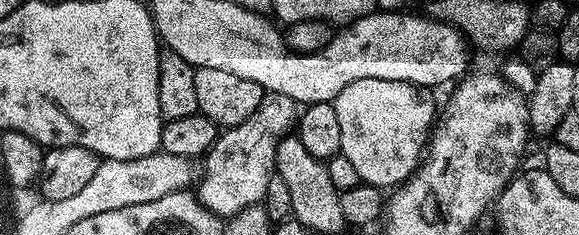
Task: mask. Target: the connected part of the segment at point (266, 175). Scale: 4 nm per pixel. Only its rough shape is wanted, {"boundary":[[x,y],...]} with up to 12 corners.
{"boundary":[[264,94],[209,149],[200,202],[221,217],[263,204],[295,100]]}

